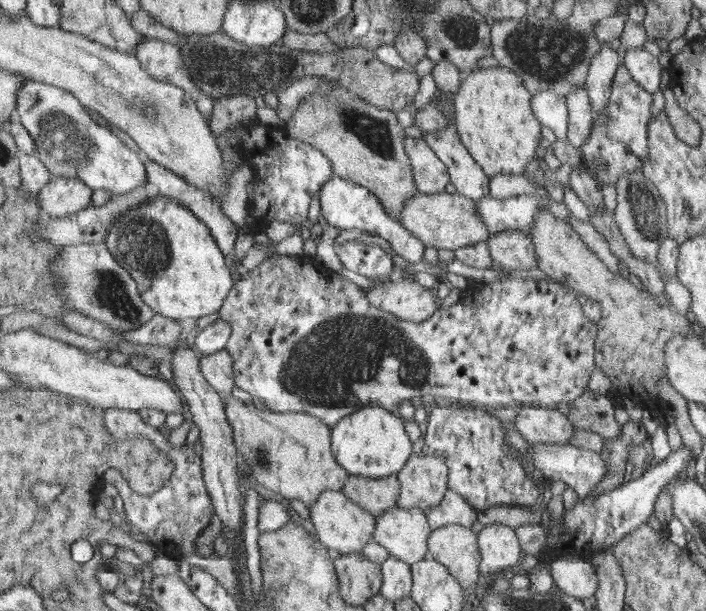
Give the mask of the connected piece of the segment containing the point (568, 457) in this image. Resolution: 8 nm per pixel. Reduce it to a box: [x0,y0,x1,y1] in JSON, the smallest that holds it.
[525,444,609,499]

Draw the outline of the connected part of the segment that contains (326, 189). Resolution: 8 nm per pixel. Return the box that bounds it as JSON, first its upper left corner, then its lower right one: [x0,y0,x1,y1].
[319,176,425,264]

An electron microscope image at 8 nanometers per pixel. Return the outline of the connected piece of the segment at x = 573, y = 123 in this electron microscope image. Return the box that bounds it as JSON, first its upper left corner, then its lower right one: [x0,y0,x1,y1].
[566,85,594,149]

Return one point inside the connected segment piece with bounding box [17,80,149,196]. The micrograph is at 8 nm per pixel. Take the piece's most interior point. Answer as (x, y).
(71, 142)

